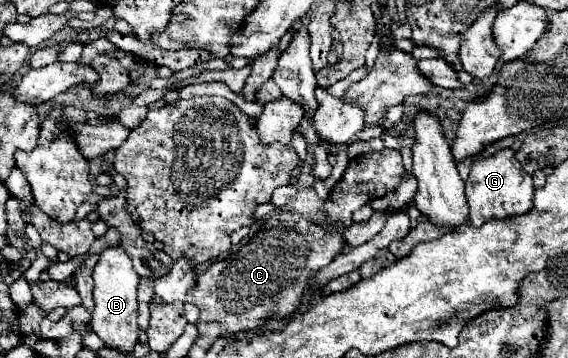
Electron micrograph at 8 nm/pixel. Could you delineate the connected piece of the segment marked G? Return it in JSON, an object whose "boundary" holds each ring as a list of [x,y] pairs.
{"boundary":[[[501,149],[491,157],[485,159],[477,159],[471,165],[471,175],[465,183],[465,195],[467,195],[467,203],[469,203],[469,221],[473,227],[481,227],[485,221],[493,219],[493,217],[511,217],[511,215],[521,215],[527,213],[533,205],[533,181],[531,175],[525,173],[525,169],[521,169],[521,165],[517,165],[517,157],[513,157],[513,149]]]}

